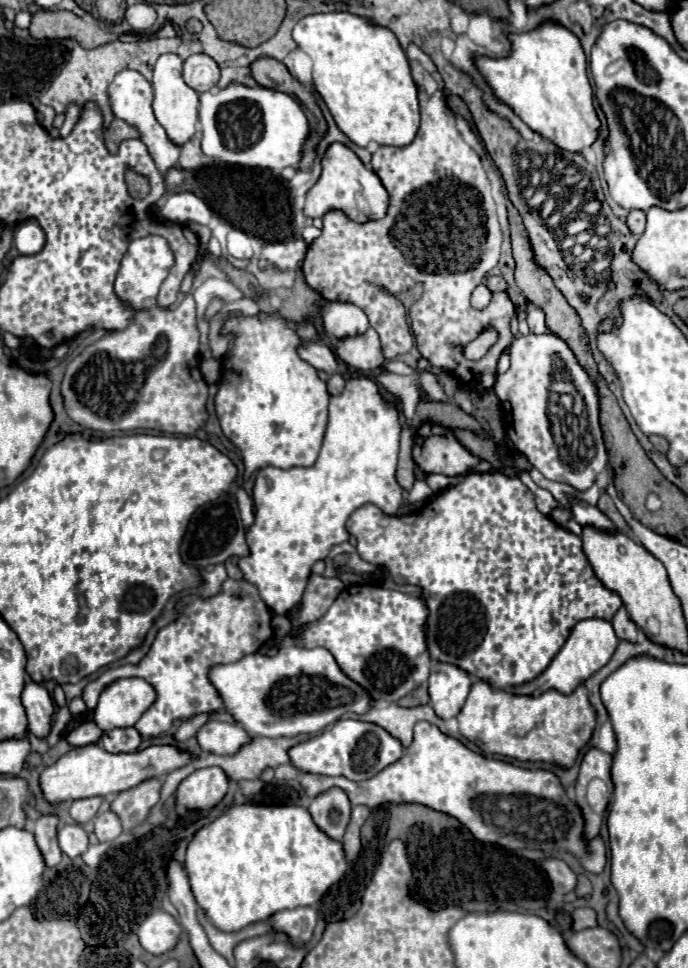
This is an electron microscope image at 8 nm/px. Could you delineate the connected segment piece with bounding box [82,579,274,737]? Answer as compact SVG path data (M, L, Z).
M224 581L222 593L202 599L202 597L182 597L180 617L172 625L158 631L150 653L138 665L124 665L118 669L108 669L100 677L92 679L84 691L82 699L92 711L97 708L98 695L106 685L114 684L120 677L142 677L156 690L156 702L142 715L136 725L140 735L158 737L166 733L176 719L186 719L206 711L220 711L222 699L208 681L208 671L220 663L240 661L244 655L256 653L268 639L272 639L272 613L260 599L256 587L248 581Z

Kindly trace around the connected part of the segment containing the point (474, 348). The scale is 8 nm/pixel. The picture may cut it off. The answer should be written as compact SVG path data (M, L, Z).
M486 331L484 335L480 335L478 339L474 339L472 343L468 343L468 345L464 347L464 355L466 355L468 359L482 359L482 357L486 355L486 351L494 345L494 341L496 341L496 333Z

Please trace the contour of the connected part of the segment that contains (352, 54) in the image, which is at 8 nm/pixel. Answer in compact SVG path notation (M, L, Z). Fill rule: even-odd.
M348 11L312 13L296 23L292 37L312 57L314 87L346 137L358 147L370 141L404 147L414 141L420 123L416 85L406 53L388 27Z

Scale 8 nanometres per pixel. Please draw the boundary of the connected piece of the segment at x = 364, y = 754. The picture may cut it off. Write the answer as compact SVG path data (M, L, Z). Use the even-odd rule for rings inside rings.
M340 719L332 727L326 727L322 733L314 735L306 743L300 743L290 749L292 765L304 773L318 775L344 775L352 781L364 781L396 763L402 757L402 745L386 729L376 723L366 723L358 719Z

